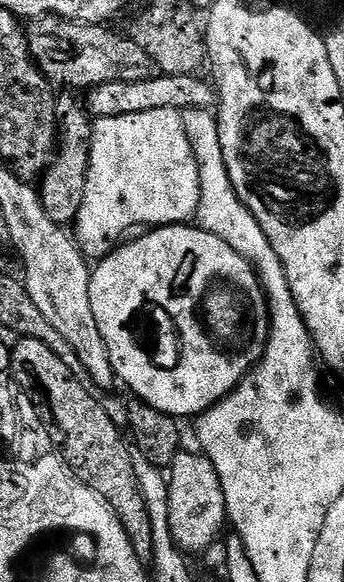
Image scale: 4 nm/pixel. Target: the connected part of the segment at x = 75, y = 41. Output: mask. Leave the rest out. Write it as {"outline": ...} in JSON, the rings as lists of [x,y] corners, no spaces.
{"outline":[[[41,16],[33,19],[26,28],[28,37],[28,53],[32,61],[40,67],[40,72],[53,85],[65,84],[65,89],[82,88],[89,90],[102,83],[118,82],[134,83],[151,77],[154,72],[152,60],[146,52],[136,45],[127,35],[115,36],[111,27],[99,24],[78,24],[74,20],[62,20],[58,16]]]}

